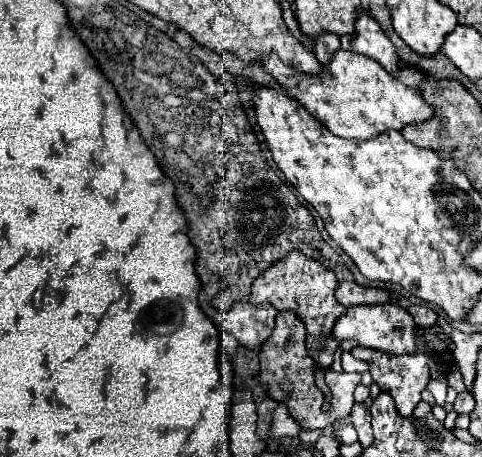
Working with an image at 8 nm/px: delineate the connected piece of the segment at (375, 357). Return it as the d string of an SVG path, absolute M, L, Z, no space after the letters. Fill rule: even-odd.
M363 346L353 348L351 354L369 364L369 372L373 376L373 382L381 388L381 392L391 394L391 398L395 400L399 416L409 418L413 414L415 406L421 402L421 392L427 388L427 382L431 380L425 354L417 352L413 356L407 356L407 354L405 356L391 356L391 354L385 354L385 352L379 352L379 350L371 350L371 348L363 348Z

